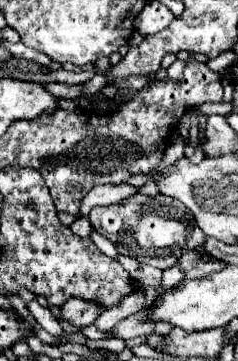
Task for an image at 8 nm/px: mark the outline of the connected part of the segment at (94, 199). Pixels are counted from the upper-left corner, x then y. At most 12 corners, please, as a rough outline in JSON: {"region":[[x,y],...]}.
{"region":[[129,184],[93,186],[81,200],[79,214],[93,206],[115,204],[133,196]]}

